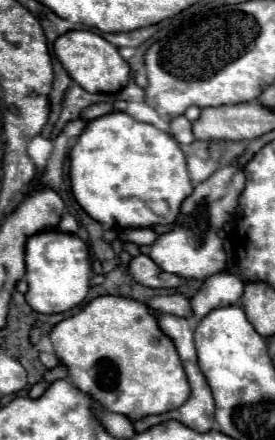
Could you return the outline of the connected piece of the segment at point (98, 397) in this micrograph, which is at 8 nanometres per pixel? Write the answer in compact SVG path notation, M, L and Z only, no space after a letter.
M110 295L98 297L90 301L78 315L54 325L48 337L54 345L58 361L66 365L70 381L108 411L122 413L130 419L142 419L146 415L178 409L190 397L190 385L172 341L160 331L156 315L150 313L150 309L140 301Z

